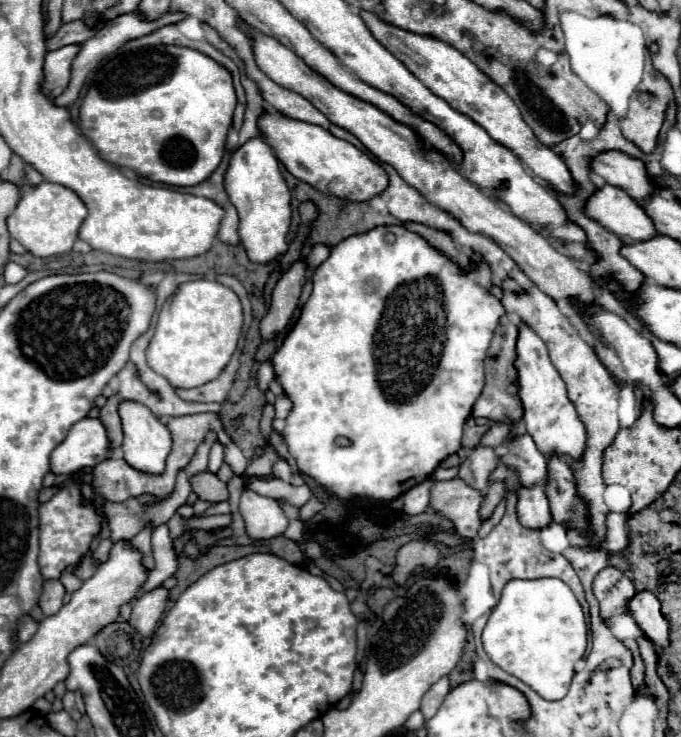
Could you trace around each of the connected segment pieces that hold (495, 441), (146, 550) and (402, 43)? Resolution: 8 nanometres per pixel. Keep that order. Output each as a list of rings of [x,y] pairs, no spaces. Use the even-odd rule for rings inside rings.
[[[492,422],[492,428],[484,434],[484,440],[478,444],[478,446],[490,446],[490,448],[496,448],[502,444],[502,440],[506,438],[506,434],[512,430],[512,424],[498,424],[498,422]]]
[[[148,524],[144,530],[140,530],[130,542],[134,544],[134,548],[138,548],[144,556],[146,556],[146,568],[154,568],[154,560],[152,560],[152,550],[150,550],[150,538],[152,538],[152,532],[154,532],[154,524]]]
[[[360,12],[360,16],[362,16],[364,24],[368,26],[368,30],[374,34],[374,38],[386,50],[390,50],[426,88],[430,88],[436,96],[446,100],[454,110],[466,114],[470,120],[480,124],[494,142],[512,150],[532,170],[532,174],[542,178],[552,190],[566,194],[566,196],[572,196],[576,192],[576,182],[574,182],[568,166],[564,164],[564,160],[560,156],[556,156],[548,146],[540,144],[534,138],[532,130],[522,120],[520,110],[510,100],[510,96],[498,84],[488,80],[474,66],[474,62],[470,62],[462,52],[454,50],[452,46],[448,46],[442,40],[436,40],[430,36],[418,36],[418,34],[394,28],[390,24],[384,24],[372,12]]]

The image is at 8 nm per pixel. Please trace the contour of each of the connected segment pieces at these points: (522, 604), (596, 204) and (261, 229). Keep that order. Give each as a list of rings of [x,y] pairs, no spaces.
[[[510,580],[488,618],[482,642],[490,660],[504,672],[520,678],[544,700],[562,700],[568,694],[574,666],[586,652],[588,626],[582,606],[562,580]]]
[[[610,184],[594,192],[586,204],[586,214],[620,238],[644,242],[658,236],[658,230],[644,206],[624,190]]]
[[[252,138],[240,146],[226,170],[226,192],[240,216],[240,240],[246,254],[256,264],[268,264],[286,252],[286,234],[290,228],[290,192],[278,170],[270,146],[262,138]]]

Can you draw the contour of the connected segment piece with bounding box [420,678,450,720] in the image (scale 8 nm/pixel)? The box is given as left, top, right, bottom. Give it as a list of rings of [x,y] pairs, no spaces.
[[[440,678],[436,684],[430,686],[430,690],[424,694],[422,706],[420,706],[420,712],[424,714],[426,720],[432,718],[432,716],[438,712],[438,708],[442,706],[442,702],[444,702],[444,698],[446,698],[448,692],[450,692],[450,682],[448,682],[448,678]]]

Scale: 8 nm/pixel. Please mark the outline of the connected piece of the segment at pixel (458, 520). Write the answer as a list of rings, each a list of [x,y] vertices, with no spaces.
[[[454,478],[448,482],[432,482],[430,494],[432,510],[438,510],[442,516],[450,518],[460,536],[468,540],[478,536],[482,526],[480,506],[484,502],[484,496],[478,490],[470,488],[460,478]]]

